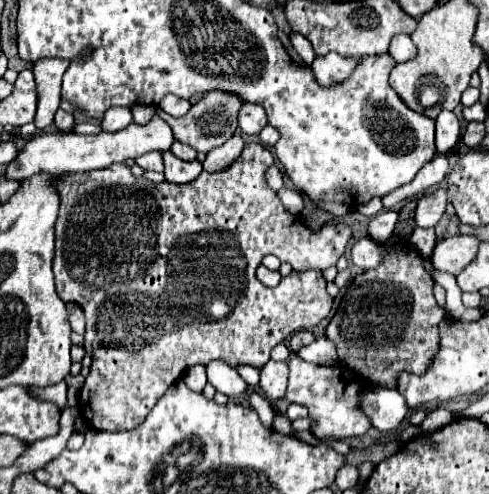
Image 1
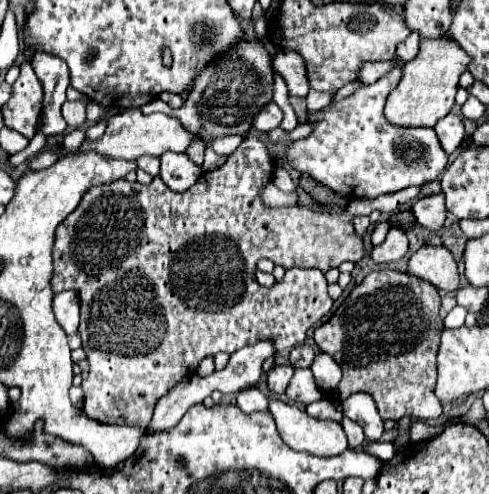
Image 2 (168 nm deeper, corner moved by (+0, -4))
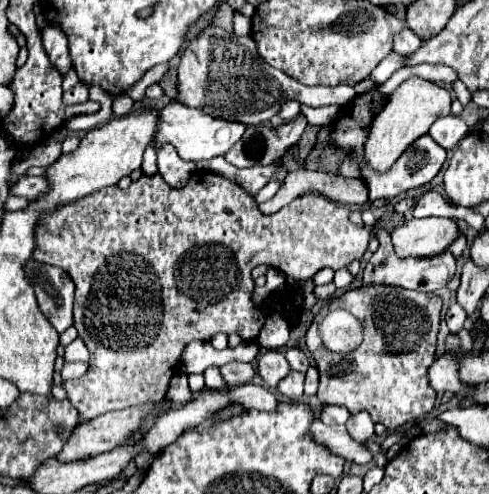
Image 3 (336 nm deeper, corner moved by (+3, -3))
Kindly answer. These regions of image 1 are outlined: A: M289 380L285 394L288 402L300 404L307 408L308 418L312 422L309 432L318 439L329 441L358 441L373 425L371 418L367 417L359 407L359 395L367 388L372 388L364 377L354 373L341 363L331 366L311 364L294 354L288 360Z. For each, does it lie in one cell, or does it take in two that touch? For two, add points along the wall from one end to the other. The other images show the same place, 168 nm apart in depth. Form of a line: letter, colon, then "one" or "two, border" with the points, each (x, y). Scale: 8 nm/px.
A: one

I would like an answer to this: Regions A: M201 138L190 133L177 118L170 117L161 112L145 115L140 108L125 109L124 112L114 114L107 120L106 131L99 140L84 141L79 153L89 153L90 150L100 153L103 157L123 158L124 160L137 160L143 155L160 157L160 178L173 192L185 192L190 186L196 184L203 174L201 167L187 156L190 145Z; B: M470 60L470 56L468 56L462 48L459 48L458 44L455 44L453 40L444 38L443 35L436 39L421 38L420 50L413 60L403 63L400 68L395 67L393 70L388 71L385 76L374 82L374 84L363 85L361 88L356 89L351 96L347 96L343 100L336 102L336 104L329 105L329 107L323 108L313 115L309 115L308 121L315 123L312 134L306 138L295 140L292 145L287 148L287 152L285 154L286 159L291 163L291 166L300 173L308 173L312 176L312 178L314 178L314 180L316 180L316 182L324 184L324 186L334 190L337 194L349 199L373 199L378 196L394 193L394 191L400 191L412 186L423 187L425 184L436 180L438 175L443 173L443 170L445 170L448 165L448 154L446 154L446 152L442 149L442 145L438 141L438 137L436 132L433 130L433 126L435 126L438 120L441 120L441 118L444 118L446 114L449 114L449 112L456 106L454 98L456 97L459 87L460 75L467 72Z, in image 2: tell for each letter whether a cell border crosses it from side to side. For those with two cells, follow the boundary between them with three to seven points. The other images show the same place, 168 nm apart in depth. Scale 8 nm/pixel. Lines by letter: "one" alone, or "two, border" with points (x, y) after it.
A: two, border (186, 153), (169, 150), (160, 157)
B: two, border (400, 68), (400, 79), (385, 101), (385, 119), (397, 127), (432, 128)

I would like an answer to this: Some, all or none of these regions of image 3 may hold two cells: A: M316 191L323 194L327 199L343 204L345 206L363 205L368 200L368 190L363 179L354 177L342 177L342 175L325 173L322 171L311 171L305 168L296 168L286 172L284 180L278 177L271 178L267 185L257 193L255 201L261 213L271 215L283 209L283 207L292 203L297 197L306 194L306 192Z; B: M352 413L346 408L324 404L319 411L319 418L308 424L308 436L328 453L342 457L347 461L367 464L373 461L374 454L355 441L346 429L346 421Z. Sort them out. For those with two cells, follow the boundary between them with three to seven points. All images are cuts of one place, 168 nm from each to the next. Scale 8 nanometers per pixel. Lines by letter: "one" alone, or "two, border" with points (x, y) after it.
A: two, border (281, 181), (275, 194), (258, 204)
B: two, border (317, 418), (326, 424), (345, 424)

